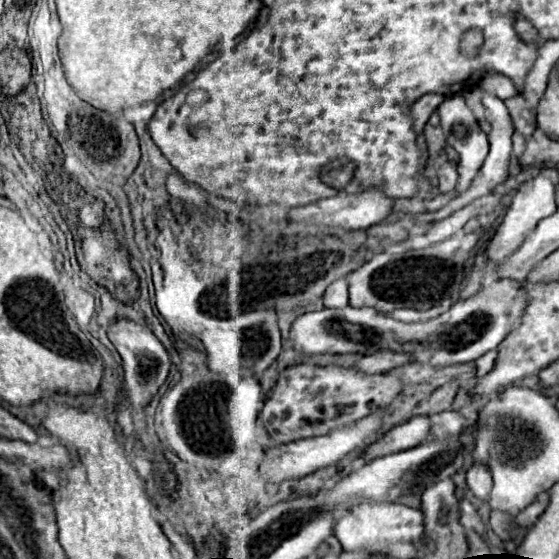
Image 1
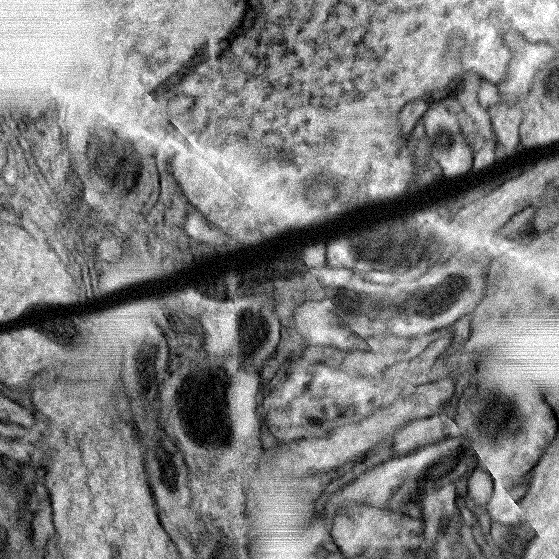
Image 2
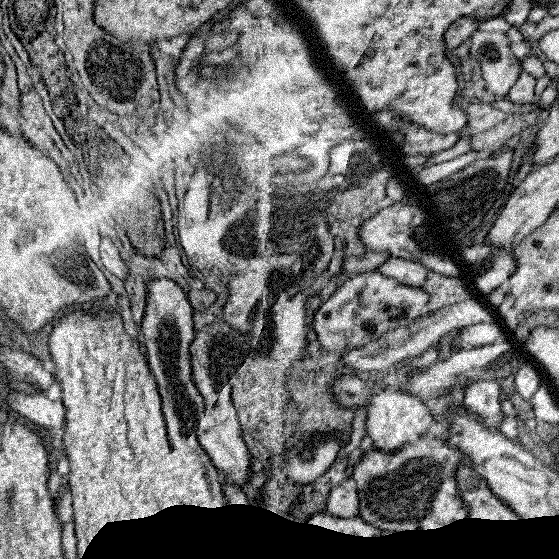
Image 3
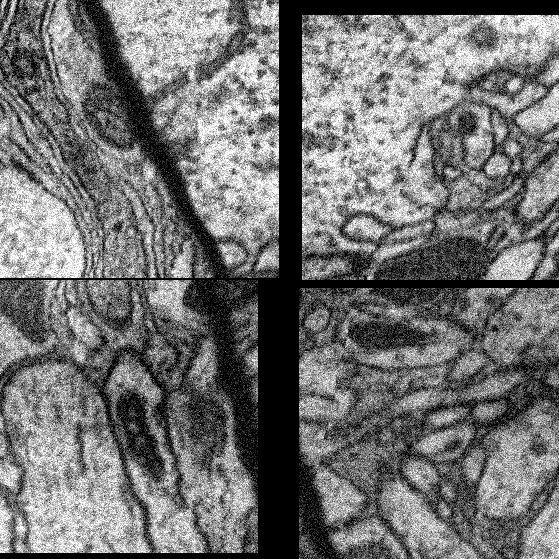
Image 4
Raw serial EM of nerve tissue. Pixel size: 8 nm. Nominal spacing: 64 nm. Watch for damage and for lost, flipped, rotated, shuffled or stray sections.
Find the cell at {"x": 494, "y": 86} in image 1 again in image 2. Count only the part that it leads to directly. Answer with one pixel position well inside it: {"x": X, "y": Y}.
{"x": 487, "y": 94}

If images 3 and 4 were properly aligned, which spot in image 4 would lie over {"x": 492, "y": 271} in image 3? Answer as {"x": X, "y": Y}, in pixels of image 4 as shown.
{"x": 466, "y": 337}

